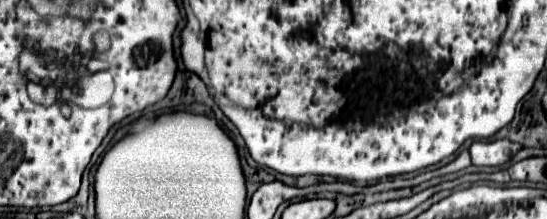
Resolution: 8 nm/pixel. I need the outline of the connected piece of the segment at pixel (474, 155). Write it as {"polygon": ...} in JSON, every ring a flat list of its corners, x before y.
{"polygon":[[495,139,495,141,473,141,469,147,471,163,479,167,495,167,507,163,517,151,521,149,519,143,509,139]]}

